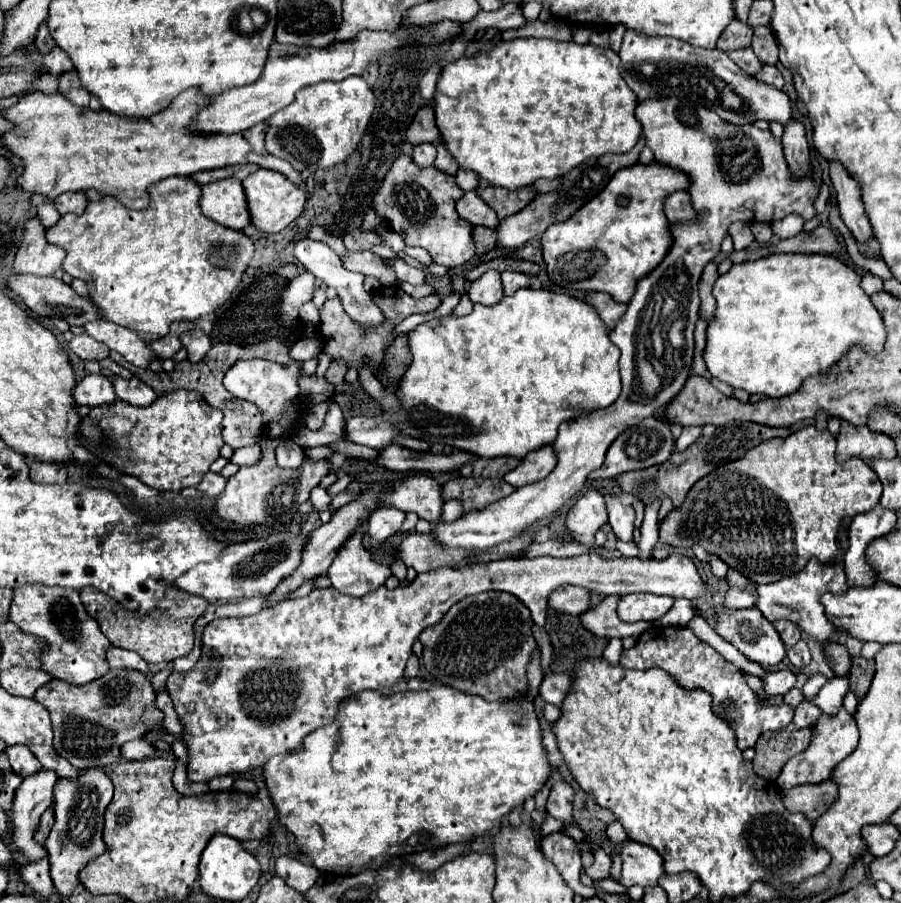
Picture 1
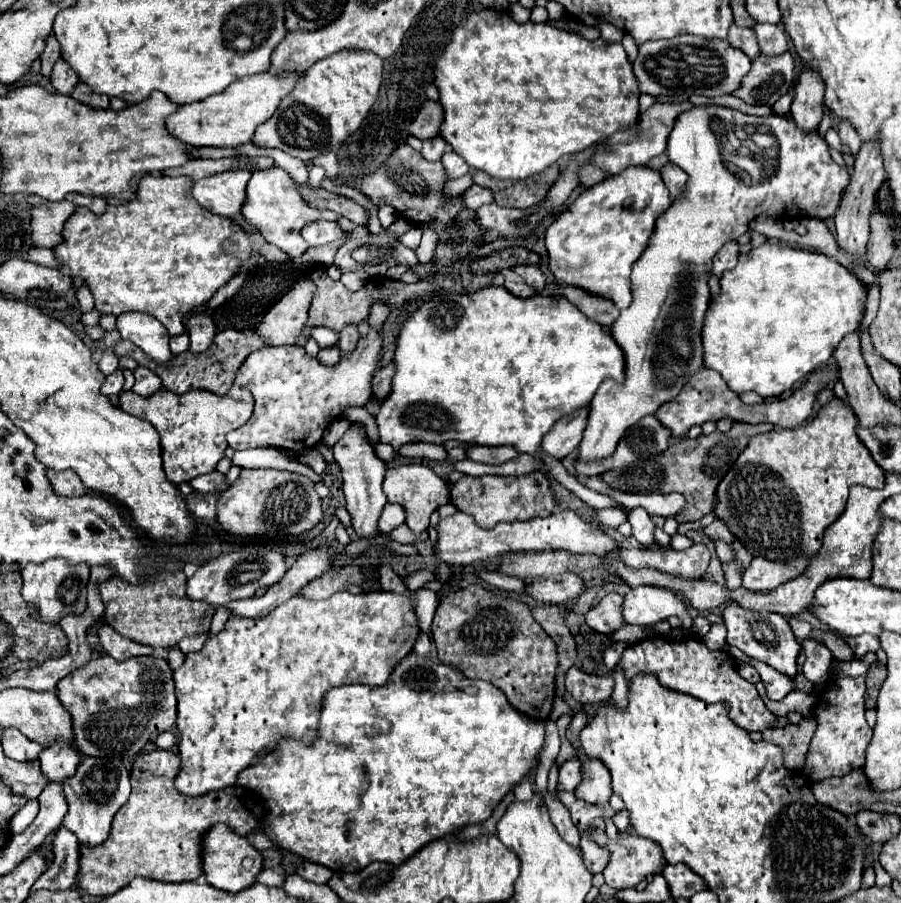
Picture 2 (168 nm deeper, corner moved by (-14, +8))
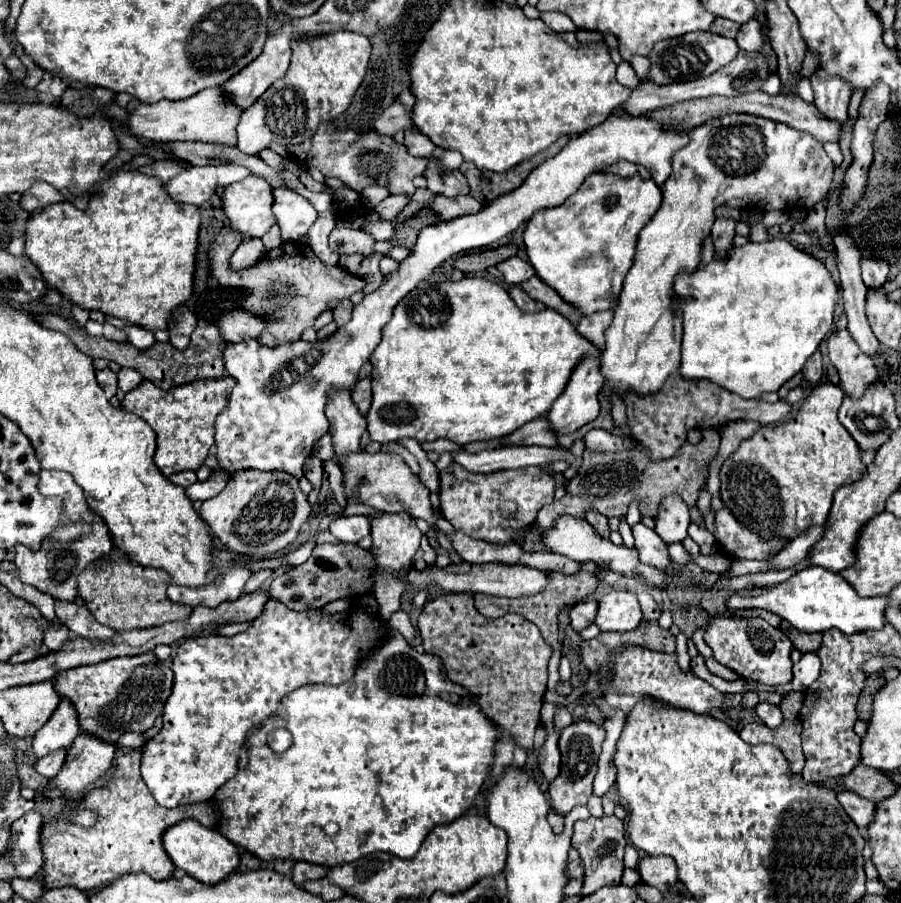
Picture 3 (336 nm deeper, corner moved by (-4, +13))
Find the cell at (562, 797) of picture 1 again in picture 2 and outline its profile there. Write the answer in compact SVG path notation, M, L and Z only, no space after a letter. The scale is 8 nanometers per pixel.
M566 759L560 765L560 775L558 775L558 789L562 791L574 791L580 781L580 761L578 759Z

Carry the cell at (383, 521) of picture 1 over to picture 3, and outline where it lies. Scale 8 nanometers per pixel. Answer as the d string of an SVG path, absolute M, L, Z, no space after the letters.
M346 516L338 518L336 522L330 524L330 532L340 540L340 542L360 542L364 536L370 534L370 516Z

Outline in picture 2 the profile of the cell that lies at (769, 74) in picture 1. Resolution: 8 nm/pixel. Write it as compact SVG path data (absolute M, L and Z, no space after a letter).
M790 53L778 57L760 55L732 93L748 105L774 105L794 83L794 59Z

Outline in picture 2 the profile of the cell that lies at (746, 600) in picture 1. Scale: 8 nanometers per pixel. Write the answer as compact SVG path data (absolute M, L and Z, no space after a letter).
M756 557L752 565L744 573L744 583L748 591L772 591L782 583L796 579L808 567L806 557L794 557L790 561L770 561L764 557Z

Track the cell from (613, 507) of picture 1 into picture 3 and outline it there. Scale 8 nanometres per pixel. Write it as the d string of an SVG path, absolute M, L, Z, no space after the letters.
M642 522L632 526L632 534L636 540L636 548L640 552L640 560L644 560L644 564L656 566L660 570L670 570L670 556L666 550L666 544L662 542L662 538L648 526L644 526Z

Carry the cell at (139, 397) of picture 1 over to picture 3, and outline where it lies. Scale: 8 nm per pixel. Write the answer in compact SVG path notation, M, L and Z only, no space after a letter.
M120 368L120 372L118 372L118 388L122 388L124 392L136 388L142 380L144 378L134 368Z

